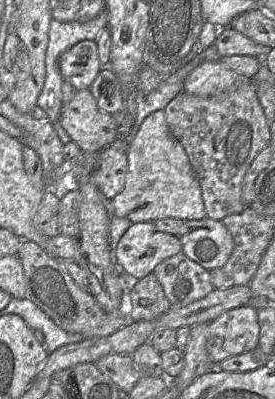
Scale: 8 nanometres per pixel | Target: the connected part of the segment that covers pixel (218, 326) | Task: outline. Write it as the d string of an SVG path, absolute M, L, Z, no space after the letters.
M247 305L222 313L206 327L206 347L210 360L219 366L231 356L259 347L259 333L257 309Z

